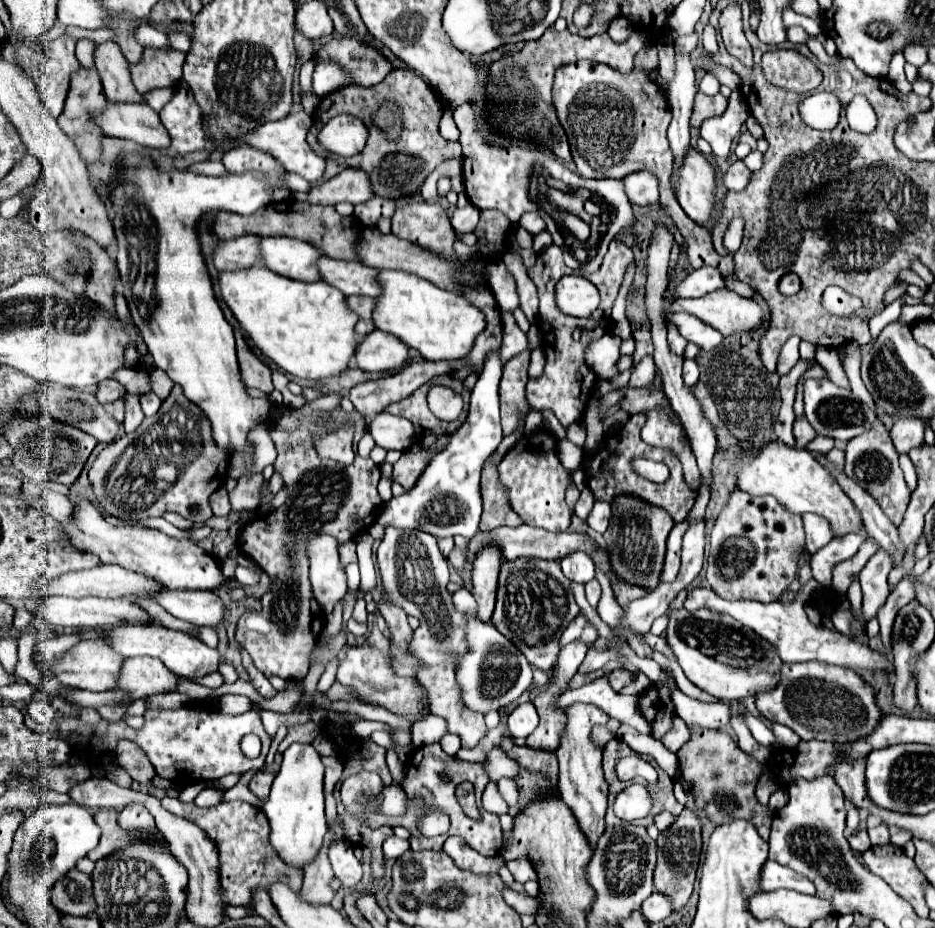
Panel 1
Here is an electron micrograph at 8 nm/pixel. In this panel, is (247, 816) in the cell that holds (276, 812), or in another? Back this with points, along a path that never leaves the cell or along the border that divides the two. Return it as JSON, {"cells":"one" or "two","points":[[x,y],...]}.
{"cells":"two","points":[[262,808],[270,824],[270,845],[276,850],[278,857],[281,857],[282,861],[286,862],[286,865],[303,870]]}

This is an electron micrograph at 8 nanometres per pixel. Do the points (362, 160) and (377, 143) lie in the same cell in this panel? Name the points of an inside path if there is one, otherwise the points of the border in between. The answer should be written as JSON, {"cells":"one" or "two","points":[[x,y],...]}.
{"cells":"one","points":[[370,153]]}

